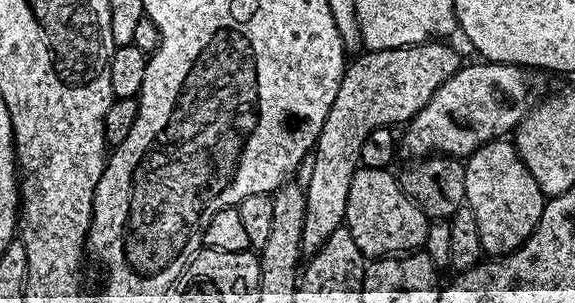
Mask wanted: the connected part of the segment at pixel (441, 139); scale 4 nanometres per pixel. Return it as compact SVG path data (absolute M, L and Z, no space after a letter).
M463 63L452 78L448 78L432 94L424 110L416 113L405 125L400 144L410 158L425 158L435 154L465 158L480 146L513 133L527 112L539 103L538 88L529 71L516 64Z

